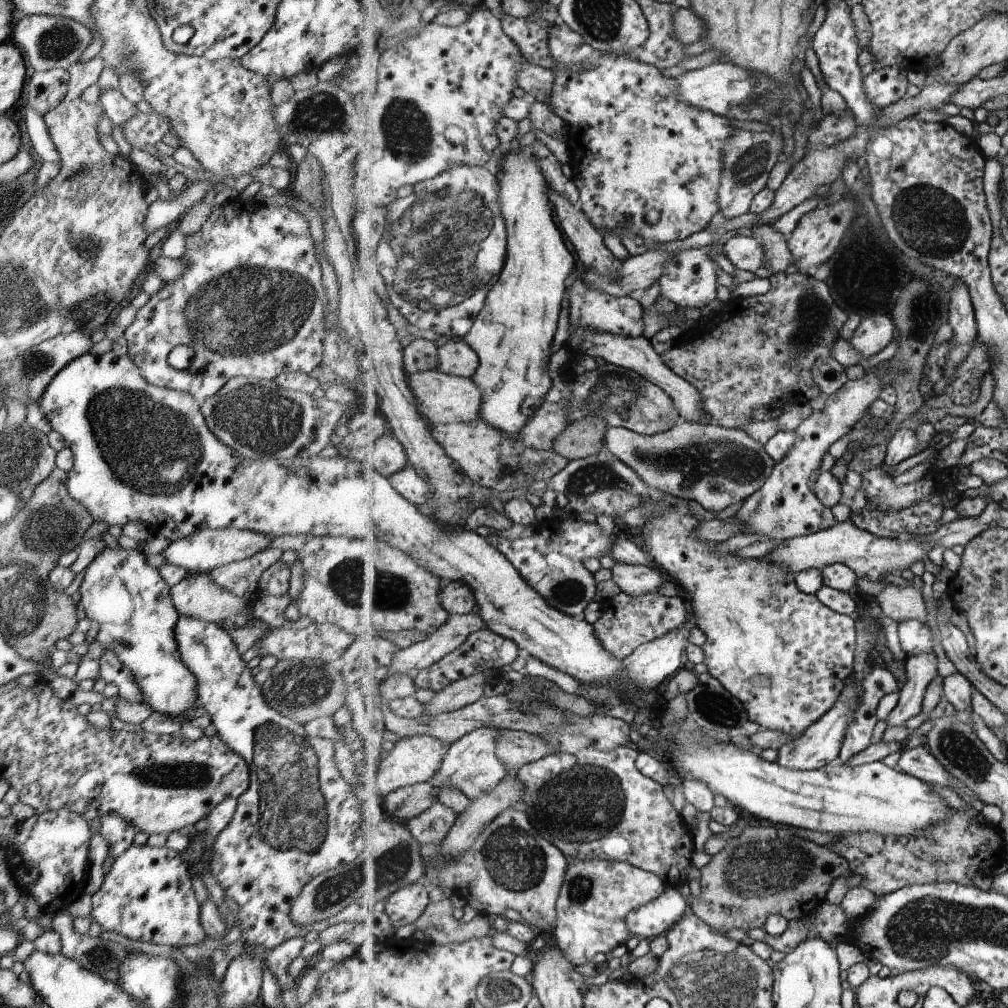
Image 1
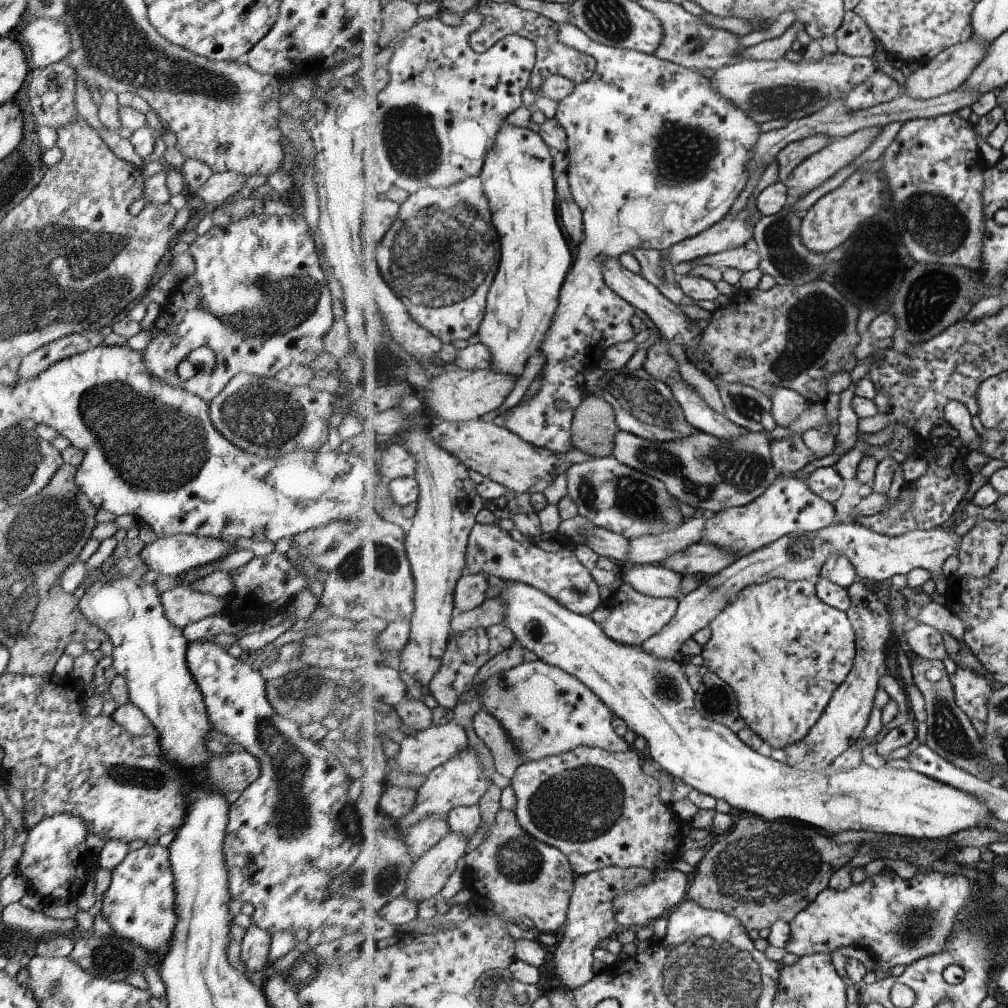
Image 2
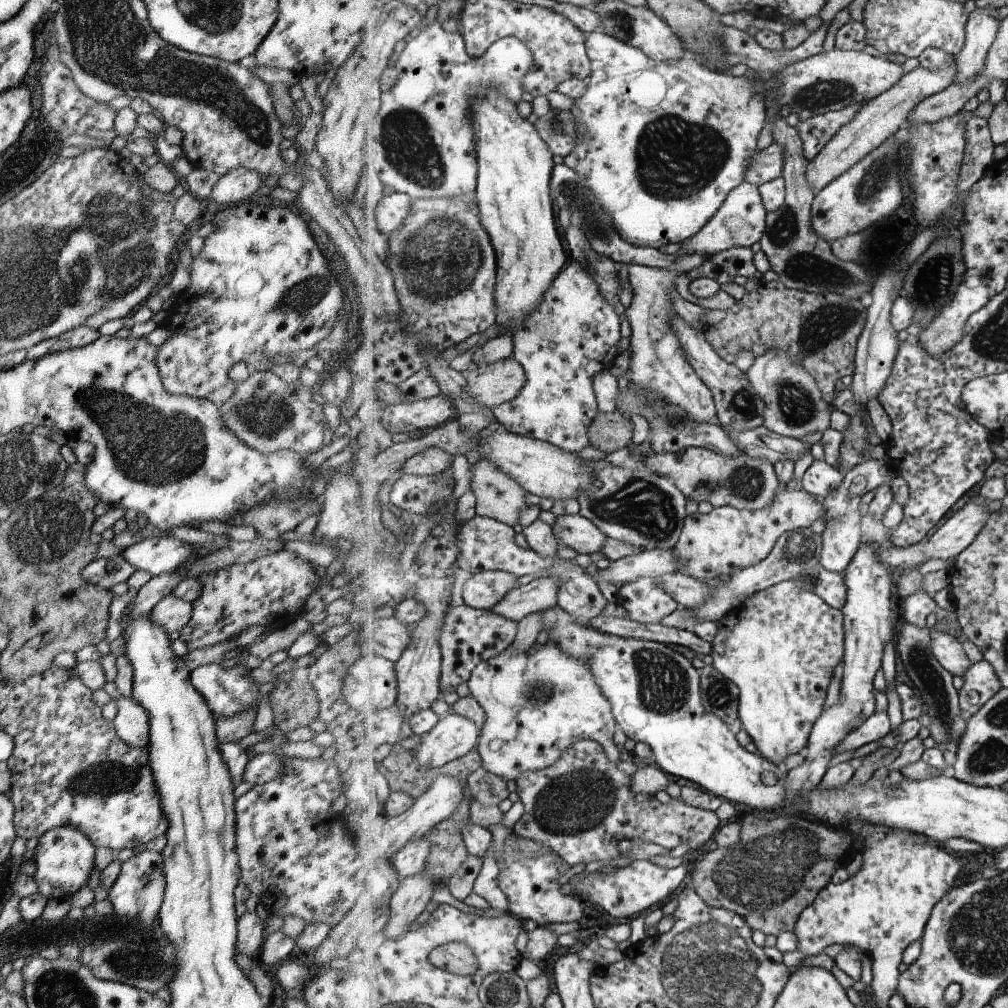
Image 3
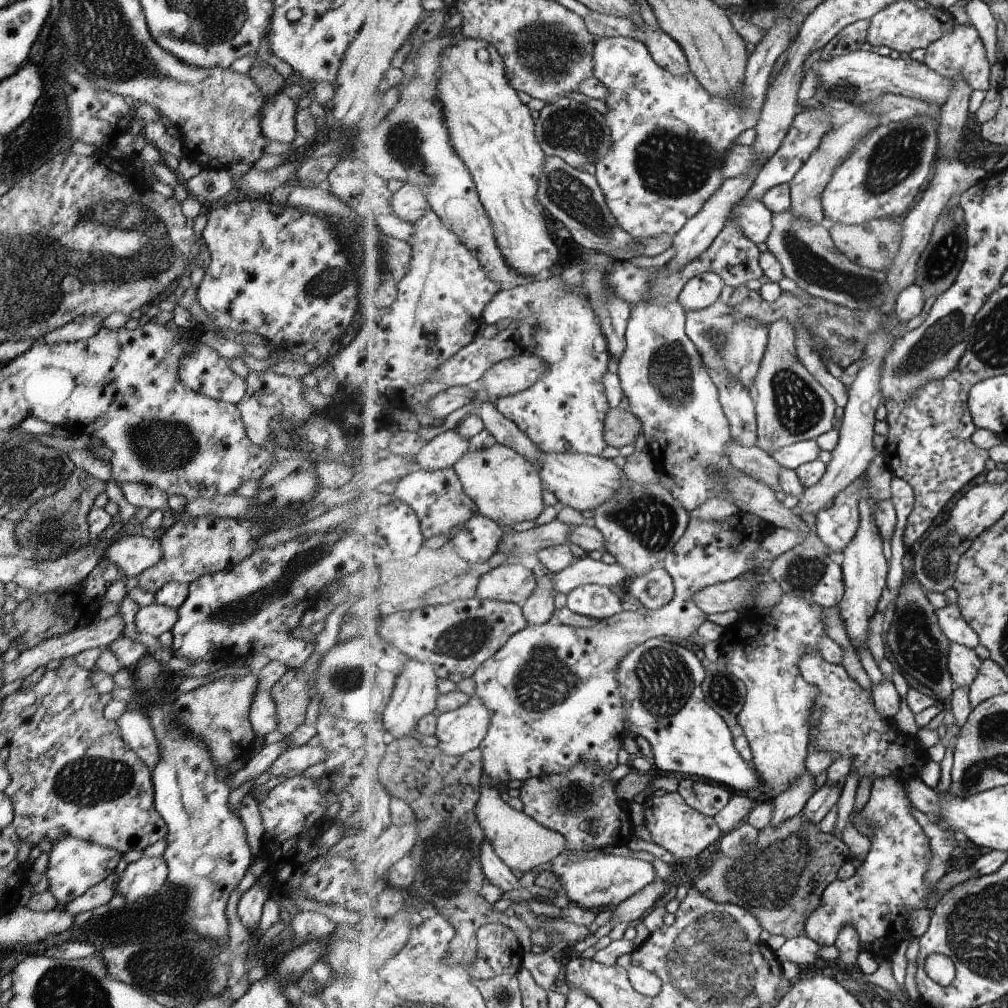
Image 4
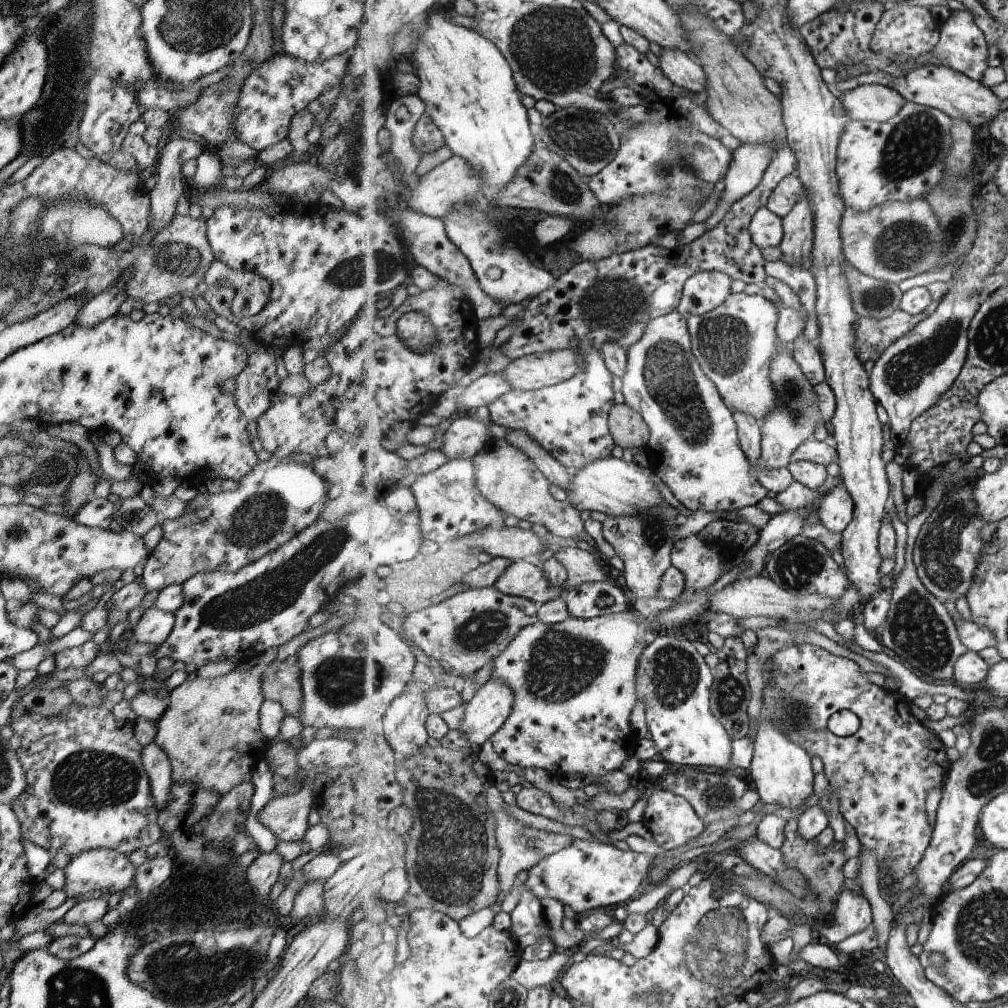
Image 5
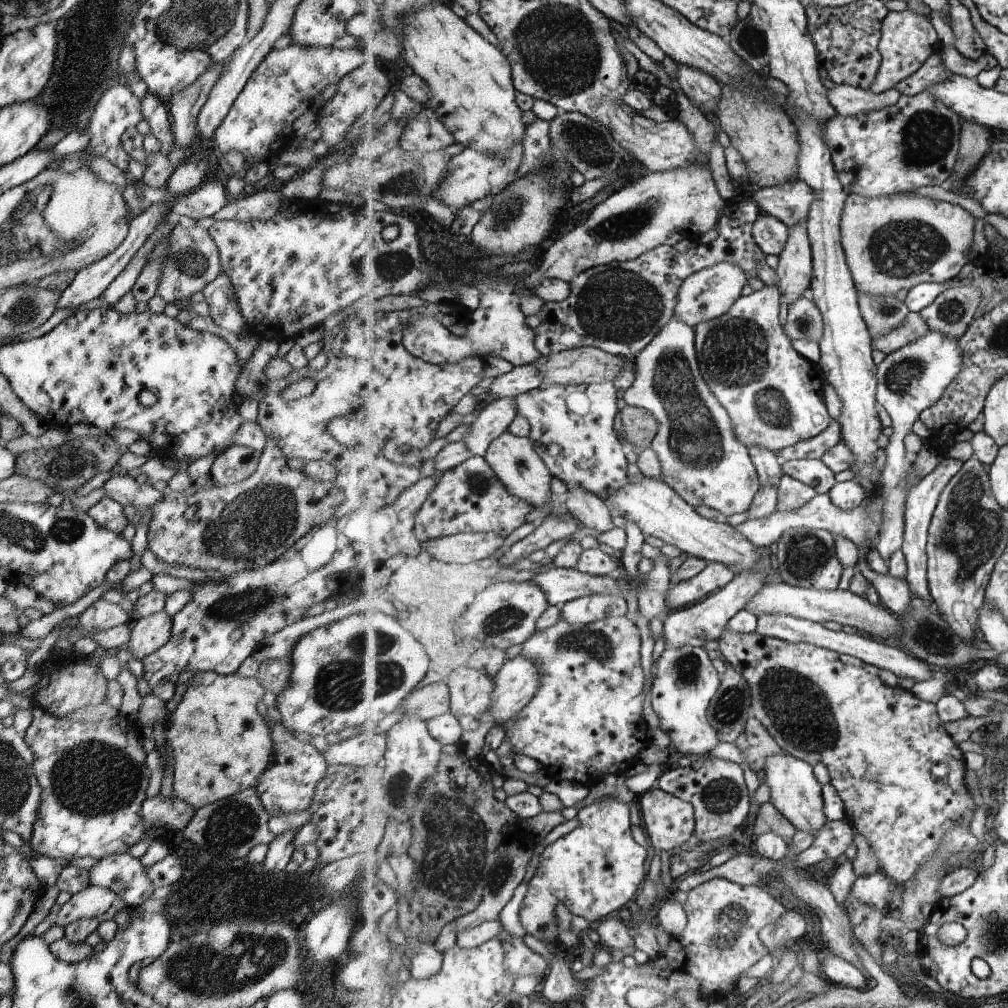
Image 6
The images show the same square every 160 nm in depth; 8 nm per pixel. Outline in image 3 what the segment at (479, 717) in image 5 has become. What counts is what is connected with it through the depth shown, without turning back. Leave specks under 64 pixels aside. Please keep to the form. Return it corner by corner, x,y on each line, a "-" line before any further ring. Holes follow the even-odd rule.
457,713
446,714
431,732
421,736
413,752
421,764
442,767
475,750
481,733
473,719

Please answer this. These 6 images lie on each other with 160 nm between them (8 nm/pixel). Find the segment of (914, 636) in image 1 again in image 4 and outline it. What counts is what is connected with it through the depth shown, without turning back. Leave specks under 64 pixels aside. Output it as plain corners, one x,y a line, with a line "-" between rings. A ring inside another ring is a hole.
952,643
948,658
952,679
955,686
959,686
965,691
975,682
979,674
983,661
975,650
969,647

